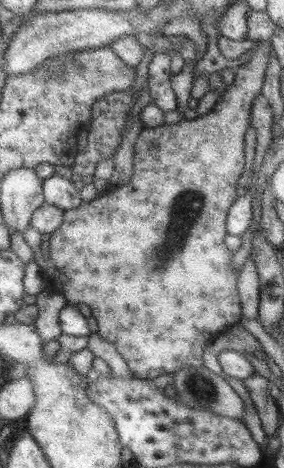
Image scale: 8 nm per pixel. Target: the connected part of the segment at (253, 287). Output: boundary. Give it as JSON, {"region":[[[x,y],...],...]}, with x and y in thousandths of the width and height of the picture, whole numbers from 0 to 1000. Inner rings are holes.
{"region":[[[877,541],[835,585],[831,620],[845,639],[852,677],[898,682],[908,677],[912,594],[891,549]]]}

